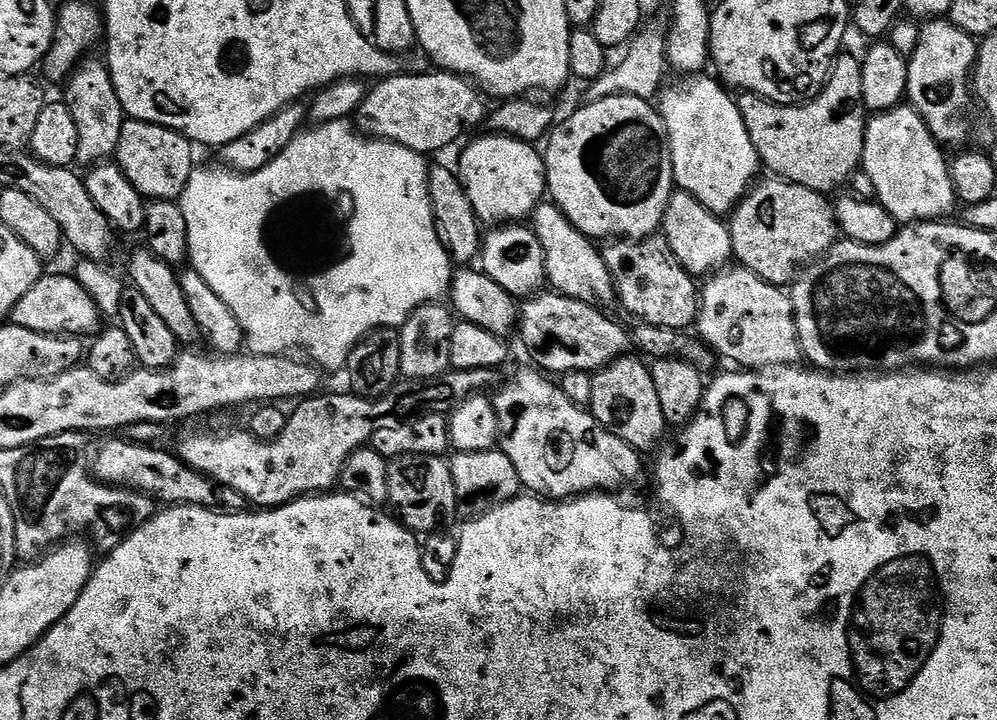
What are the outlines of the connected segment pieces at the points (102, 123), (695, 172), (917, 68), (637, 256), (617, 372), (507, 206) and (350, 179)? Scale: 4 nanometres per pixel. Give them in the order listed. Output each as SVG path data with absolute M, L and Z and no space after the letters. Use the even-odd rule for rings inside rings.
M85 58L80 61L75 72L68 77L63 103L71 107L74 114L74 126L78 126L78 154L76 164L95 166L111 161L118 150L118 138L122 138L122 126L125 122L124 107L118 102L114 90L112 75L108 73L107 63L103 59Z
M693 74L677 79L677 84L669 83L658 97L658 111L664 117L664 125L668 127L668 149L672 155L675 187L679 191L690 193L698 202L702 202L702 206L706 206L706 210L724 218L748 195L757 179L756 171L761 171L762 165L760 155L754 150L754 142L750 142L746 122L742 122L739 103L719 79L709 76Z
M937 18L923 25L914 54L907 57L907 99L941 146L964 144L972 132L972 120L968 117L972 100L974 104L970 73L976 66L977 51L977 37L958 30L947 18Z
M664 235L647 236L645 240L620 238L607 247L603 249L604 261L614 278L619 303L624 303L630 315L650 326L688 330L695 325L700 310L697 281L678 262Z
M618 359L592 376L594 398L590 411L603 428L610 430L610 434L622 438L622 442L626 442L626 446L630 446L634 451L647 454L652 447L655 449L665 439L663 436L666 425L662 418L658 393L654 390L651 367L643 359L632 359Z
M484 134L481 140L476 140L464 153L460 156L460 168L458 167L458 175L462 186L466 190L466 198L470 198L470 206L474 206L474 214L481 225L484 226L503 226L506 224L515 224L517 222L524 222L531 217L532 211L539 206L546 196L546 189L548 186L548 175L544 172L544 158L535 147L521 140L516 140L512 136L501 136L499 134Z
M335 120L329 124L321 124L319 126L309 127L307 130L301 131L300 135L294 138L294 142L290 142L290 146L286 146L286 150L282 150L282 154L278 154L278 158L274 158L274 162L270 162L270 166L266 166L257 172L245 172L243 174L233 172L223 166L215 166L216 168L200 168L197 167L190 174L190 178L186 182L186 190L181 194L178 201L182 215L186 218L186 234L188 235L188 260L191 267L198 274L202 274L202 278L206 278L206 283L210 286L210 290L214 290L214 294L218 294L218 298L222 298L222 302L226 302L226 306L230 306L230 310L234 310L234 318L238 318L238 322L244 331L246 348L249 353L257 356L282 356L291 353L291 348L305 348L309 352L311 363L319 366L321 369L340 368L343 369L348 363L348 356L354 350L354 346L369 332L375 332L378 328L395 328L399 329L401 324L407 322L410 314L422 304L435 304L443 301L449 295L452 287L452 277L454 275L454 265L452 257L448 255L444 244L440 241L440 235L436 229L436 220L432 216L432 207L430 206L430 198L428 197L428 170L429 161L426 162L425 157L419 152L410 150L406 146L398 146L391 144L388 140L377 140L369 138L361 134L348 120Z

